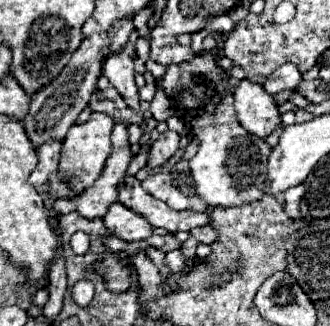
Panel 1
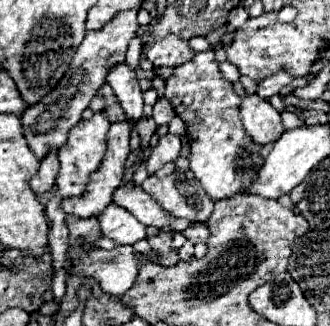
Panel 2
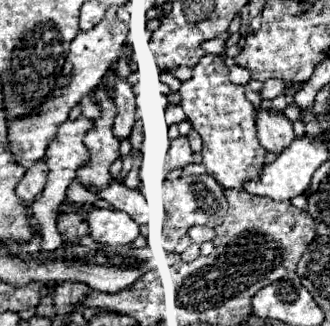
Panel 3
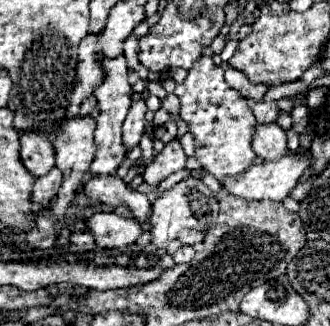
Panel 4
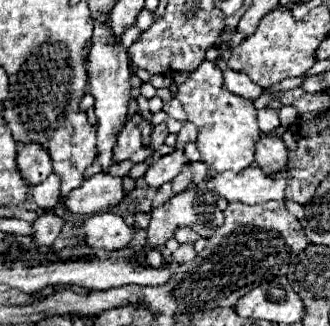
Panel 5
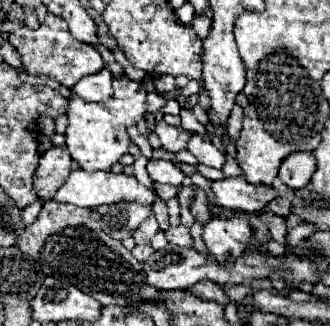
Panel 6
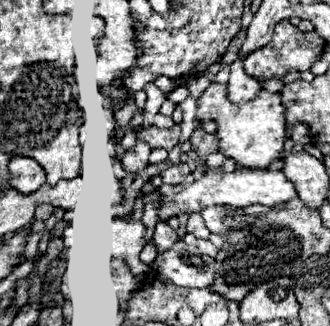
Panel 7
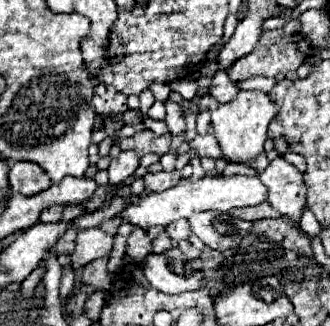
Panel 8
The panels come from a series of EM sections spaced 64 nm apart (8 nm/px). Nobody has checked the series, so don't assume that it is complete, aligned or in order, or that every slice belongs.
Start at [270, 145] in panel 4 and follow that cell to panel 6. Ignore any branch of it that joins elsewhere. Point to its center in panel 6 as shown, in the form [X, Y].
[52, 172]

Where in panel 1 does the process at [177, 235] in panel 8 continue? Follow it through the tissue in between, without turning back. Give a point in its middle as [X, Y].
[208, 236]

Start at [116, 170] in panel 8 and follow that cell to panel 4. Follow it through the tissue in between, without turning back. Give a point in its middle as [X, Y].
[133, 129]

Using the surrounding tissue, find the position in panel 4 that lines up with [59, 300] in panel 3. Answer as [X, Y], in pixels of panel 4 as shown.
[68, 300]

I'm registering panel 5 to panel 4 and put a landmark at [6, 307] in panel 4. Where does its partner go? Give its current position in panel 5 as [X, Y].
[6, 307]

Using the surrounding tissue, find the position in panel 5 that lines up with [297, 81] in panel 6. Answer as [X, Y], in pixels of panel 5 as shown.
[32, 81]

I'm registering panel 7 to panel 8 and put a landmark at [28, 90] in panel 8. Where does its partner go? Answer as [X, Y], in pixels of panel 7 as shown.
[21, 91]

